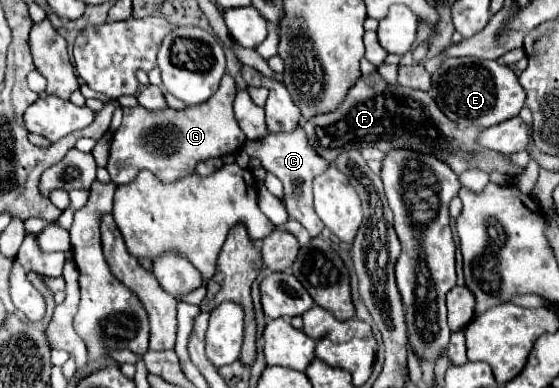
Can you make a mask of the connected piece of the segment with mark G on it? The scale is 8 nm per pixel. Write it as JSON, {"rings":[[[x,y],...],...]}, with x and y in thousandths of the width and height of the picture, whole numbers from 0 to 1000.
{"rings":[[[404,188],[394,209],[390,235],[369,265],[358,265],[351,276],[336,276],[329,286],[293,281],[293,291],[265,286],[250,271],[240,281],[222,281],[218,322],[200,353],[197,410],[190,430],[200,472],[225,477],[240,466],[250,441],[268,441],[286,466],[308,472],[347,446],[354,415],[394,405],[401,394],[422,394],[436,374],[440,348],[426,327],[415,291],[419,240],[419,204]]]}

